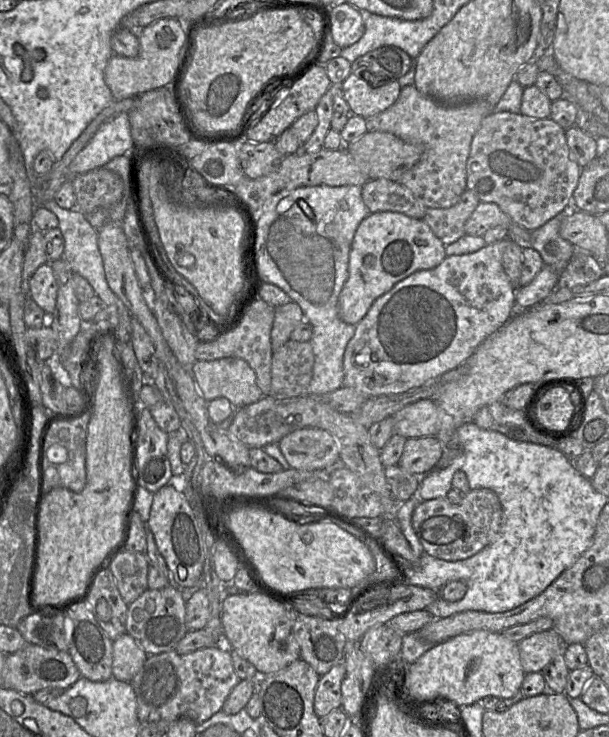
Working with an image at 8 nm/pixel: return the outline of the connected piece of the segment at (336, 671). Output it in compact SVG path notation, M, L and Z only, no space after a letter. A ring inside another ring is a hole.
M342 662L333 666L325 675L320 676L313 702L314 712L319 718L324 717L333 709L341 708L341 684L345 678L345 672L345 665Z

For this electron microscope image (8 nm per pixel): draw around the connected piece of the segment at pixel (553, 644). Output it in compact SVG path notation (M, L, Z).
M551 628L526 637L518 647L525 673L532 673L541 672L557 654L564 653L565 644L559 633Z

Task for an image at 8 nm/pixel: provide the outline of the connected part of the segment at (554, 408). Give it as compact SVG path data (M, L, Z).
M554 387L543 394L535 407L536 419L546 428L559 430L566 427L573 412L569 391Z

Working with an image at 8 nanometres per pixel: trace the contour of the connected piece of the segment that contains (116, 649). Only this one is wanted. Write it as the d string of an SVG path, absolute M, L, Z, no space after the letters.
M127 633L113 641L112 650L112 677L130 683L148 658L147 653Z

